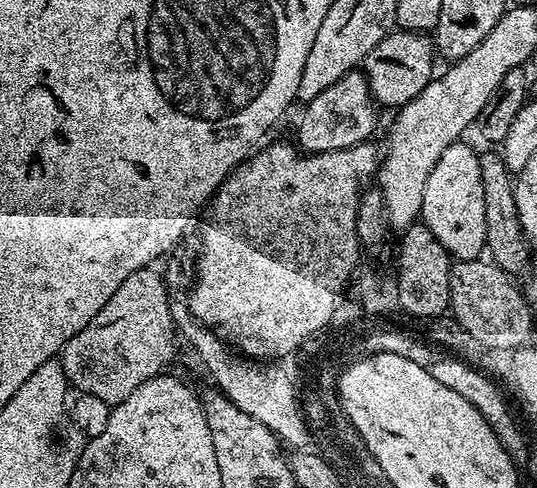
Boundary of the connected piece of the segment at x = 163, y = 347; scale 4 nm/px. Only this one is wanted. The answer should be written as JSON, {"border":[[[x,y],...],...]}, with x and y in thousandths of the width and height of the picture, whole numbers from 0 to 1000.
{"border":[[[274,545],[242,559],[212,592],[212,609],[119,711],[119,762],[147,807],[173,809],[214,830],[235,822],[268,781],[304,768],[318,754],[313,750],[328,727],[331,686],[320,660],[317,590],[307,566],[283,553],[291,551]]]}

